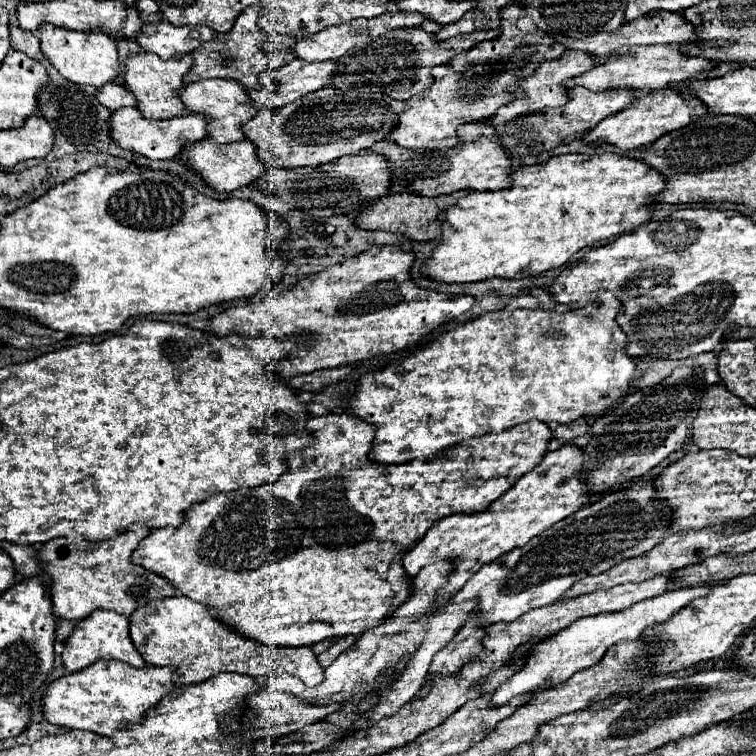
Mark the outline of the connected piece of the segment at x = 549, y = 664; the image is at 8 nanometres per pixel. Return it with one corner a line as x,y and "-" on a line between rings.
703,585
703,587
685,587
685,589
665,591
665,595
657,595
653,599
645,599
641,603
635,603
633,607
627,607
625,611
619,611
613,615
611,613
609,615
593,615
593,617
585,617
585,619
575,621
565,631
559,631
551,639
547,639
535,647
535,653
529,657
527,665
521,671
517,671
507,683
503,683
501,687
495,689
493,705
503,705
509,699
519,697
523,693
529,693
529,691
539,693
545,687
555,687
555,685
567,681
573,673
577,673
581,669
589,669
591,665
599,663
611,645
619,643
619,641
639,639
647,627
653,627
657,623
667,621
673,613
677,613
681,607
685,607
695,597
707,595
709,589
711,589
709,585

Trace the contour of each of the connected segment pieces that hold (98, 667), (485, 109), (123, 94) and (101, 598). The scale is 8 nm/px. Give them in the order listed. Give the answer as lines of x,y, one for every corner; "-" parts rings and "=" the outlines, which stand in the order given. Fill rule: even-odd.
97,661
77,673
55,679
43,693
43,717
63,729
83,729
97,735
111,735
129,721
139,721
163,697
175,691
175,673
171,667
145,665
135,669
121,661
=
529,63
523,69
507,69
505,65
475,65
467,73
455,73
447,65
439,65
433,73
433,85
405,103
405,111
399,115
397,127
393,127
387,139
405,149
455,147
459,145
459,137
455,133
459,125
489,119
501,105
517,99
517,95
521,95
517,83
533,71
535,63
-
507,87
513,87
515,93
505,91
=
105,83
99,93
97,93
97,101
103,105
103,107
109,107
111,111
119,109
119,107
135,107
135,99
133,95
121,87
121,85
115,85
115,83
=
149,529
125,531
113,539
97,541
97,543
71,543
69,539
51,539
41,545
37,551
37,561
41,563
43,573
51,579
51,603
53,615
59,619
81,621
95,609
107,609
121,615
131,615
137,607
149,603
151,599
163,599
177,595
165,579
159,575
145,571
143,567
135,567
129,557
139,541
149,533

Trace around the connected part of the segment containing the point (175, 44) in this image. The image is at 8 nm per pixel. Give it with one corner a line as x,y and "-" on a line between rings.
159,21
145,23
135,35
135,41
143,51
151,51
161,59
169,59
173,55
193,53
199,45
211,41
213,37
215,33
209,27
175,27
169,21

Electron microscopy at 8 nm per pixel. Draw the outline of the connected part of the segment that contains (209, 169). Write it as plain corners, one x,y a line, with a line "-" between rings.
201,139
197,143
187,143
187,147
183,147
179,159
193,173
197,173
207,187
211,187
215,191
221,191
221,193
251,185
259,177
263,177
265,171
267,171
267,167
259,159
259,155
253,149
253,143
249,143
249,139
235,141
235,143
229,143
229,145
219,145
219,143
211,141
211,139

